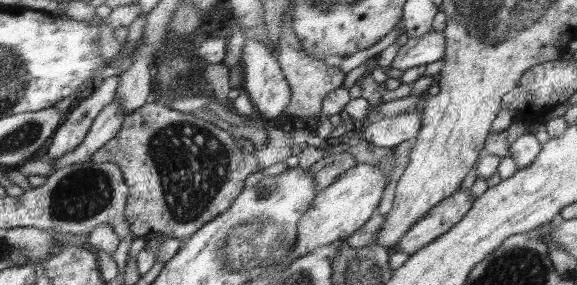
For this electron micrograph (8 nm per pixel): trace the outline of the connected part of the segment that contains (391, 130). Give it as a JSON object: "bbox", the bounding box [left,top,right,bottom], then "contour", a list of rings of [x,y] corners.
{"bbox":[354,107,422,148],"contour":[[[421,107],[406,114],[393,115],[380,121],[366,122],[354,132],[359,132],[364,142],[376,147],[396,148],[400,143],[419,134],[422,126]]]}

